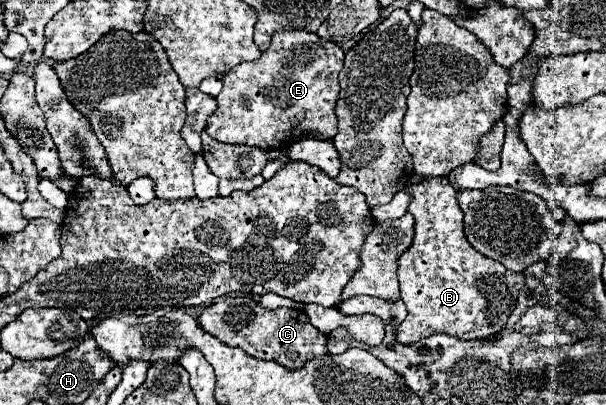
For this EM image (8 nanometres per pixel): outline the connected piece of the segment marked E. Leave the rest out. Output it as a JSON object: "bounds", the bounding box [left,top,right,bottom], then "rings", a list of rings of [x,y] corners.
{"bounds":[207,30,343,150],"rings":[[[285,30],[275,32],[267,50],[253,62],[241,62],[231,72],[223,76],[223,90],[219,92],[217,110],[207,120],[207,132],[227,144],[249,144],[259,146],[263,150],[275,148],[275,142],[283,142],[283,146],[291,146],[299,140],[299,136],[307,134],[305,130],[313,130],[319,138],[333,138],[337,134],[337,116],[335,104],[339,98],[339,82],[337,76],[343,68],[343,50],[335,42],[327,42],[317,34],[307,30]]]}

